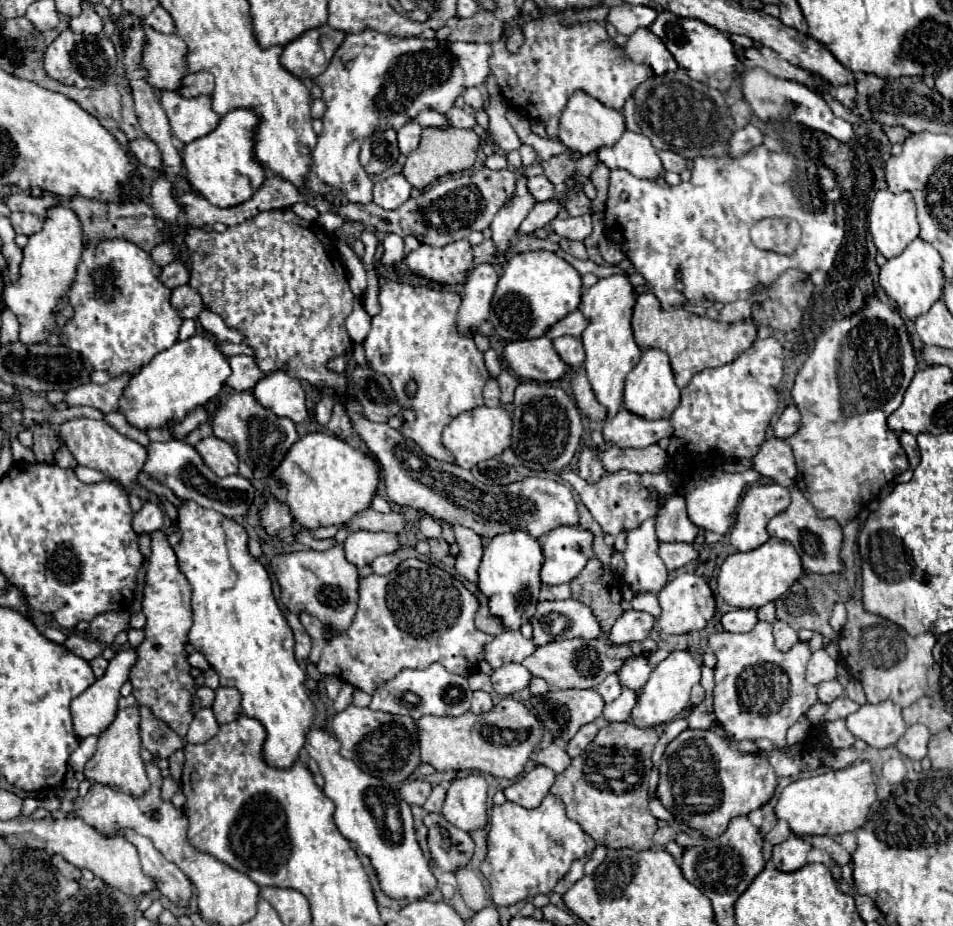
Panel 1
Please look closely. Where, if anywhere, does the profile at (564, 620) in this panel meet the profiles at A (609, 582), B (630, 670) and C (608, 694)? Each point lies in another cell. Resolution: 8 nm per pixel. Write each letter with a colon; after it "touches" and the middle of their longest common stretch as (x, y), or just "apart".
A: touches (592, 613)
B: apart
C: apart

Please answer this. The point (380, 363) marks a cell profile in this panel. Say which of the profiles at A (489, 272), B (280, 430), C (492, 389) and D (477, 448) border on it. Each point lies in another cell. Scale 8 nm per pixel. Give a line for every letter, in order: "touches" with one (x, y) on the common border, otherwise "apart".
A: touches (457, 315)
B: apart
C: touches (482, 391)
D: touches (448, 424)

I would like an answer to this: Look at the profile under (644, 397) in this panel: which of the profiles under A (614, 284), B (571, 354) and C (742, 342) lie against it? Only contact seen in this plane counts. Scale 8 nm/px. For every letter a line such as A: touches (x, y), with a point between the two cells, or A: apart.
A: touches (627, 375)
B: apart
C: touches (669, 362)

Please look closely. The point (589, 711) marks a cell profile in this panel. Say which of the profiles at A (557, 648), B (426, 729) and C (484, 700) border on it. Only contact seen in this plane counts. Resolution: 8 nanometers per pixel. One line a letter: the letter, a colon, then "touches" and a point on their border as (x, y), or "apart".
A: touches (572, 688)
B: touches (539, 721)
C: apart

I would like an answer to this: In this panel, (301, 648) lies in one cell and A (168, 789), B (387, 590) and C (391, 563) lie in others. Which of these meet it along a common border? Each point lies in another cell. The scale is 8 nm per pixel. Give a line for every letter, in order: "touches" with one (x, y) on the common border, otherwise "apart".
A: apart
B: touches (307, 634)
C: apart

